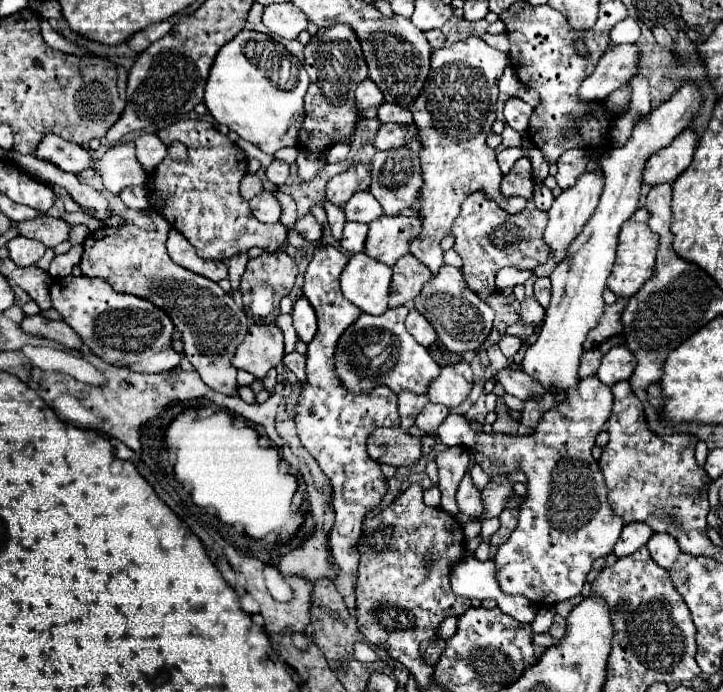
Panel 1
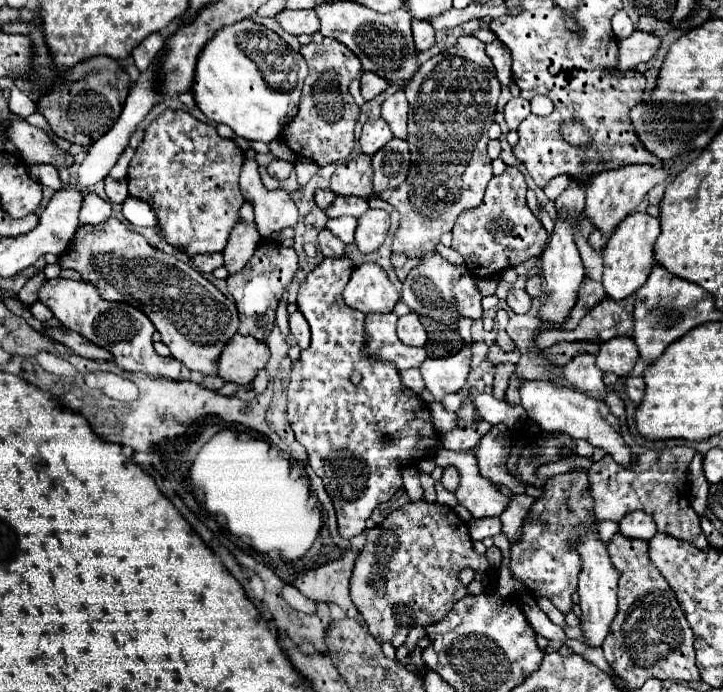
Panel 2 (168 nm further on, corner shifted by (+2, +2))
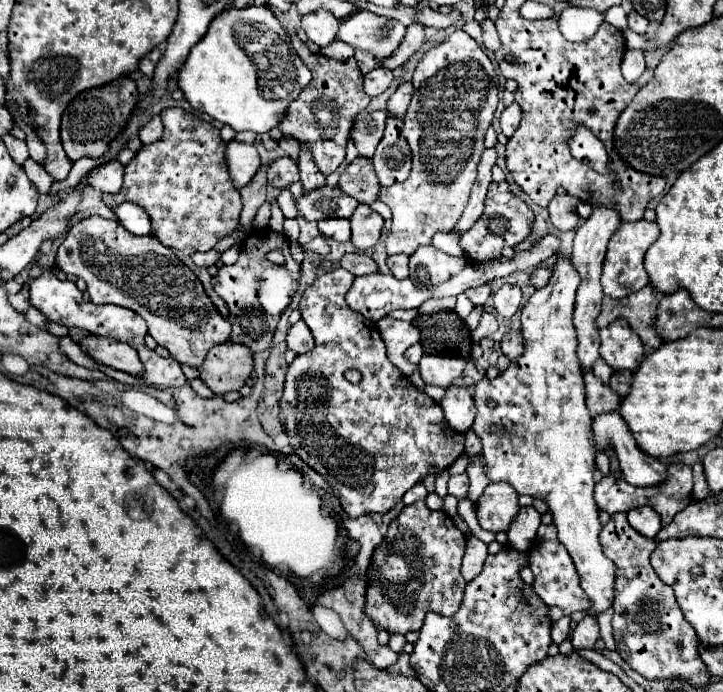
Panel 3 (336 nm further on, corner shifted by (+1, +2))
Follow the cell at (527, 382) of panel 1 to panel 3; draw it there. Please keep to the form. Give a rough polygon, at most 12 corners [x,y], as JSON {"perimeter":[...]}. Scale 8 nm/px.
{"perimeter":[[619,413],[593,419],[597,451],[609,443],[623,479],[635,487],[665,483],[667,465],[635,445]]}

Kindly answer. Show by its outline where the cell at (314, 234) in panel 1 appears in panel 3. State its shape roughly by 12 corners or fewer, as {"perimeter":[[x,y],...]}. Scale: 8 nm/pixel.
{"perimeter":[[349,253],[341,267],[353,275],[377,273],[377,263],[363,253]]}

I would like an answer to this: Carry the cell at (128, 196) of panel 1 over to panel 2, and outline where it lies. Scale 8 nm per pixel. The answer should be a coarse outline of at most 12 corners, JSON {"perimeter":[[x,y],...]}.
{"perimeter":[[106,179],[106,195],[112,203],[128,199],[128,183]]}

